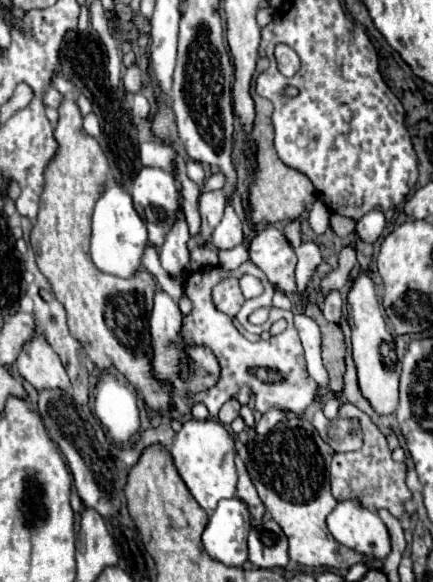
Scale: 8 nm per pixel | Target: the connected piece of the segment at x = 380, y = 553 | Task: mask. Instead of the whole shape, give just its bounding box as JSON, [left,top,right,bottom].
[327,500,391,562]

